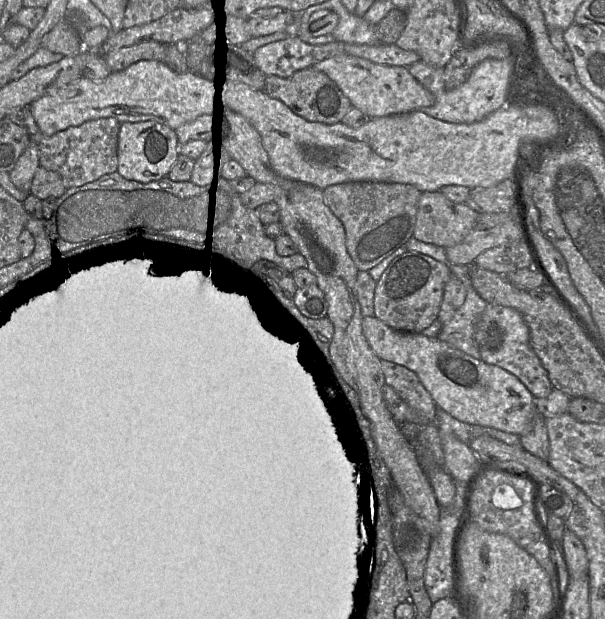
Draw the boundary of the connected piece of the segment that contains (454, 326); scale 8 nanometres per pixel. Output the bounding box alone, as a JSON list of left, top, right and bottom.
[437,265,487,359]

